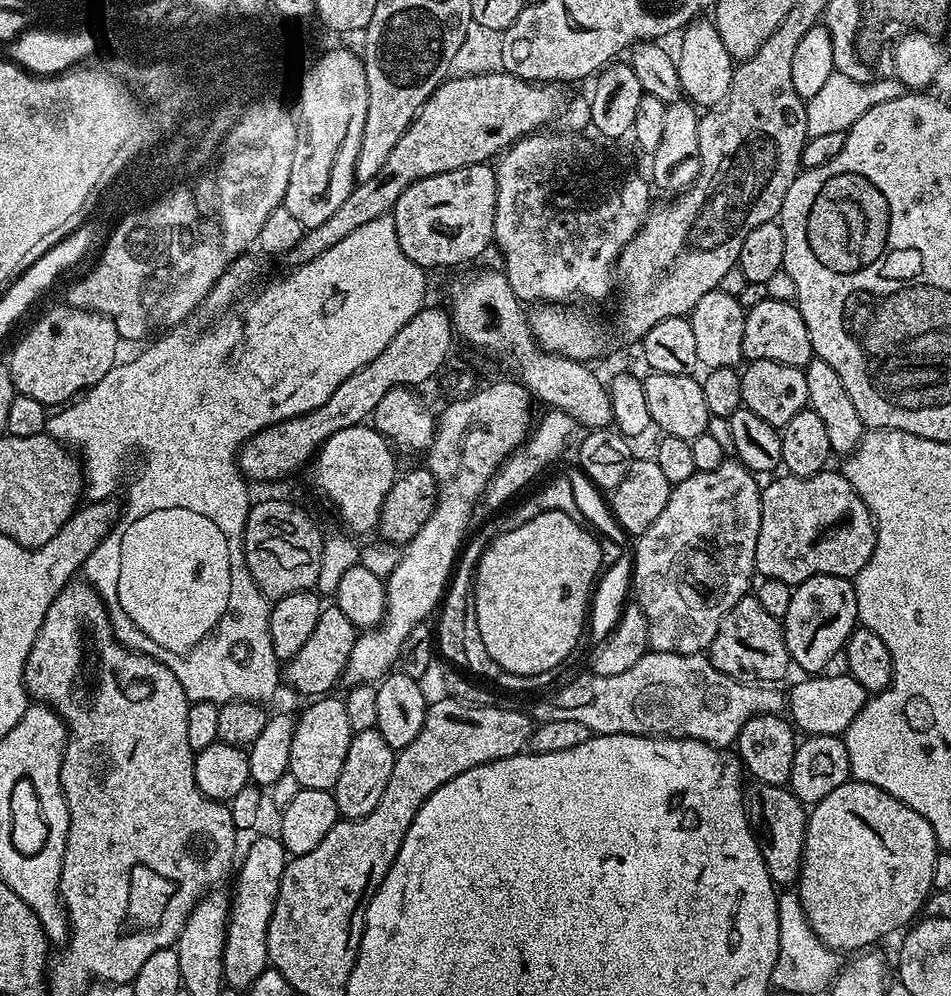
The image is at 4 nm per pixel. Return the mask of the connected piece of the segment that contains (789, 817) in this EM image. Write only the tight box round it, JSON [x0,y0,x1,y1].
[744,783,808,886]

